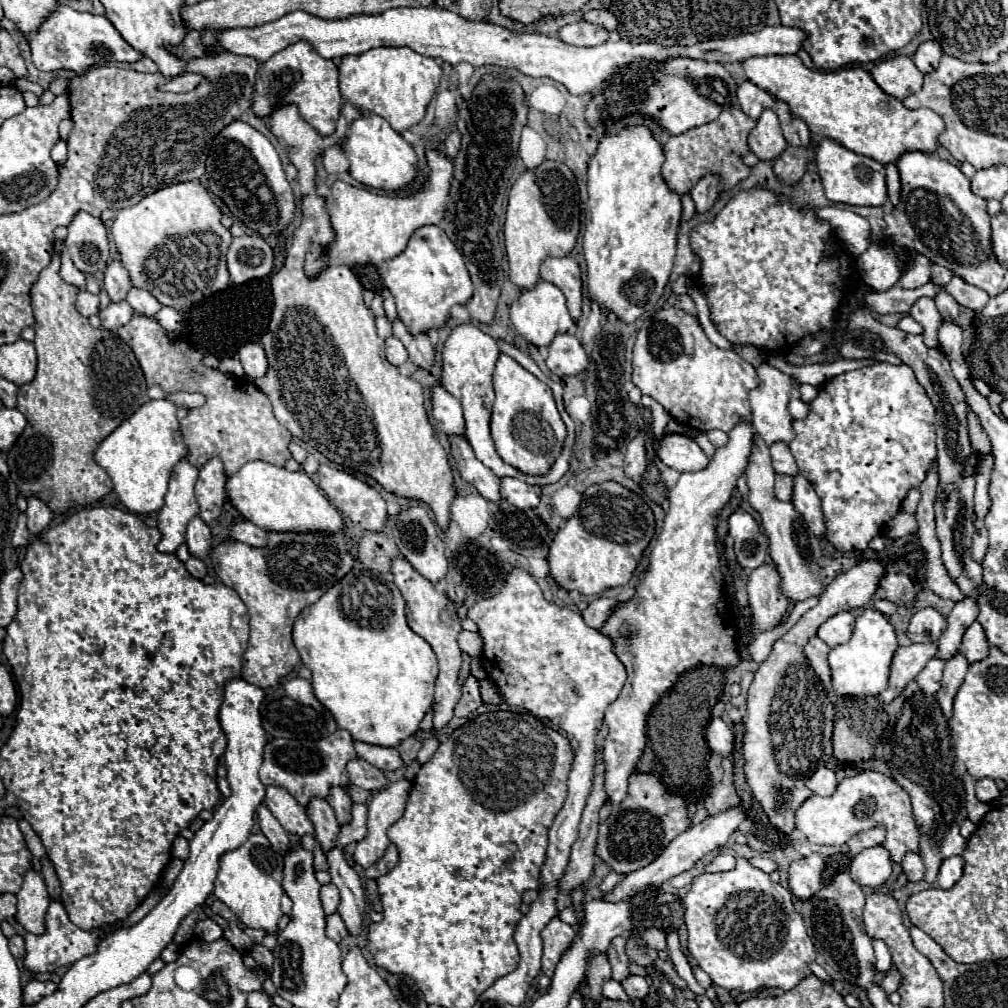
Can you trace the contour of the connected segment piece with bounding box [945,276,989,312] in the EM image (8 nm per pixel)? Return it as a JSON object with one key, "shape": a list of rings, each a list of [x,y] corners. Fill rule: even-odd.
{"shape":[[[953,276],[953,280],[949,284],[945,284],[945,290],[965,308],[971,308],[975,312],[983,310],[989,302],[989,294],[981,292],[981,288],[973,288],[971,284],[965,284],[965,280],[961,280],[959,276]]]}

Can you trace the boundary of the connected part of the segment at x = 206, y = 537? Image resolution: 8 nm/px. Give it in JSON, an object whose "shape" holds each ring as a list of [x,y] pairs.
{"shape":[[[195,516],[187,526],[187,546],[189,546],[189,552],[197,558],[205,558],[209,554],[211,530],[199,516]]]}

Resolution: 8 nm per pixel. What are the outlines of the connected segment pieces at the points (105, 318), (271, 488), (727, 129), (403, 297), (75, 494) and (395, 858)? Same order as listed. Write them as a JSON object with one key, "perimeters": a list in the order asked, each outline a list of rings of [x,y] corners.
{"perimeters":[[[[125,300],[113,302],[105,310],[101,310],[99,318],[103,322],[103,328],[109,328],[109,330],[119,328],[119,326],[125,326],[133,318],[133,308]]],[[[255,460],[247,462],[239,472],[227,478],[225,494],[233,508],[249,522],[265,530],[277,532],[337,532],[343,530],[341,514],[321,494],[321,488],[303,472],[289,472],[285,468]]],[[[729,108],[709,124],[691,128],[679,136],[671,136],[669,142],[663,146],[665,152],[665,164],[661,168],[663,180],[679,196],[689,194],[693,184],[697,184],[701,176],[709,176],[709,174],[721,180],[721,190],[735,188],[741,180],[745,180],[751,174],[751,168],[745,166],[741,158],[749,152],[747,136],[753,130],[753,126],[755,122],[749,116],[745,116],[739,108]]],[[[423,226],[415,230],[407,248],[399,256],[385,260],[379,274],[383,286],[391,290],[397,304],[397,314],[411,334],[441,328],[451,306],[465,304],[474,291],[463,256],[439,226]]],[[[53,252],[51,264],[41,270],[37,282],[31,286],[31,306],[35,314],[33,344],[37,348],[37,376],[33,382],[19,386],[17,394],[17,410],[27,418],[31,428],[25,428],[13,448],[7,452],[7,464],[19,494],[37,494],[41,500],[47,502],[51,510],[63,514],[73,508],[81,508],[95,500],[101,500],[113,490],[109,474],[93,460],[93,454],[101,440],[105,440],[123,420],[127,420],[141,404],[145,404],[149,396],[143,370],[131,346],[125,340],[119,340],[117,344],[115,332],[93,328],[89,320],[77,312],[75,300],[79,288],[67,284],[59,276],[59,268],[61,254]]],[[[391,844],[391,846],[385,850],[383,858],[381,858],[375,866],[371,866],[371,868],[367,868],[367,870],[365,870],[365,876],[375,880],[375,878],[379,878],[379,876],[387,874],[389,870],[393,870],[397,864],[399,864],[399,852],[397,852],[397,846],[395,846],[395,844]]]]}

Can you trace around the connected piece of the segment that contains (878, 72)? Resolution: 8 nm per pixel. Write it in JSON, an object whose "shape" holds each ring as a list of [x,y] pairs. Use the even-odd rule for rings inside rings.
{"shape":[[[893,56],[893,58],[877,62],[871,76],[885,94],[897,100],[903,100],[919,92],[923,84],[923,74],[907,56]]]}

